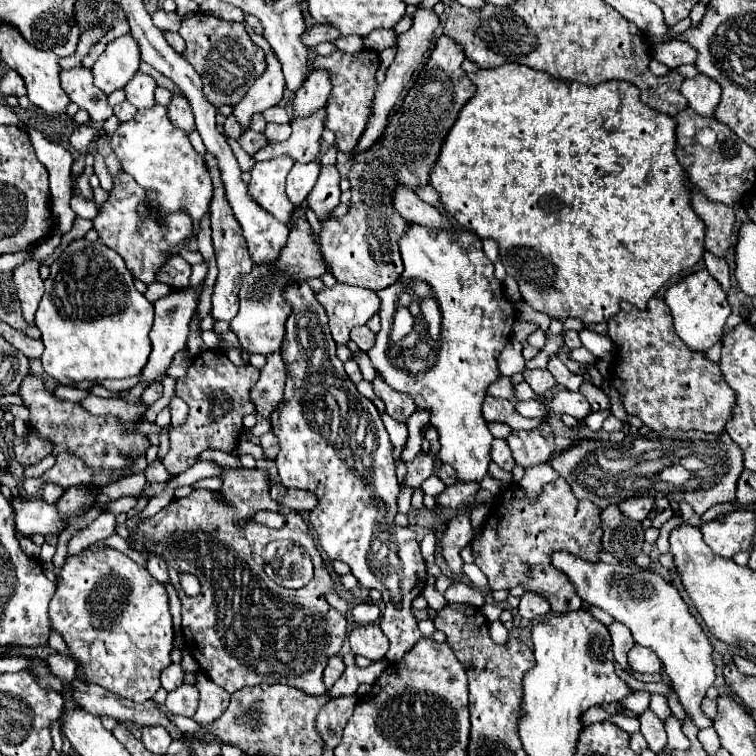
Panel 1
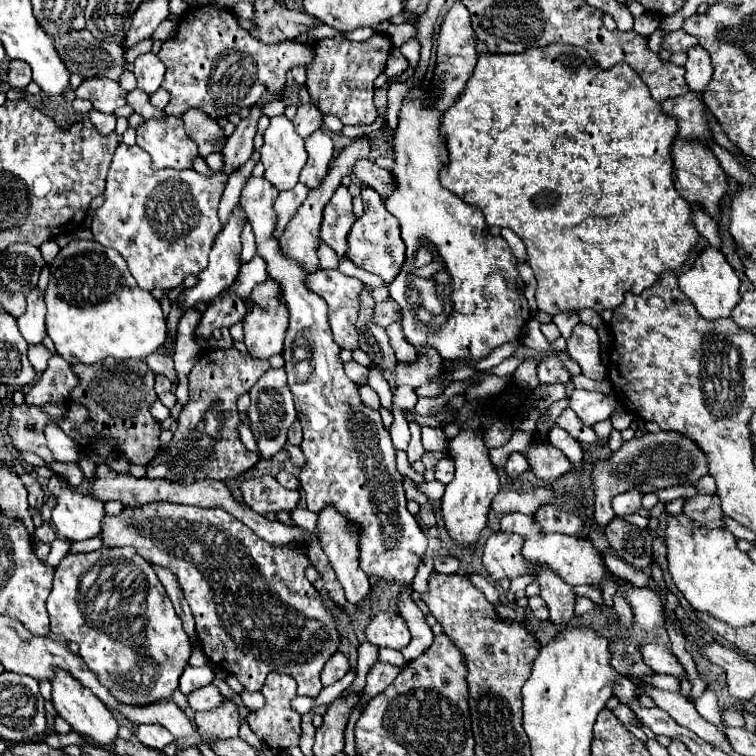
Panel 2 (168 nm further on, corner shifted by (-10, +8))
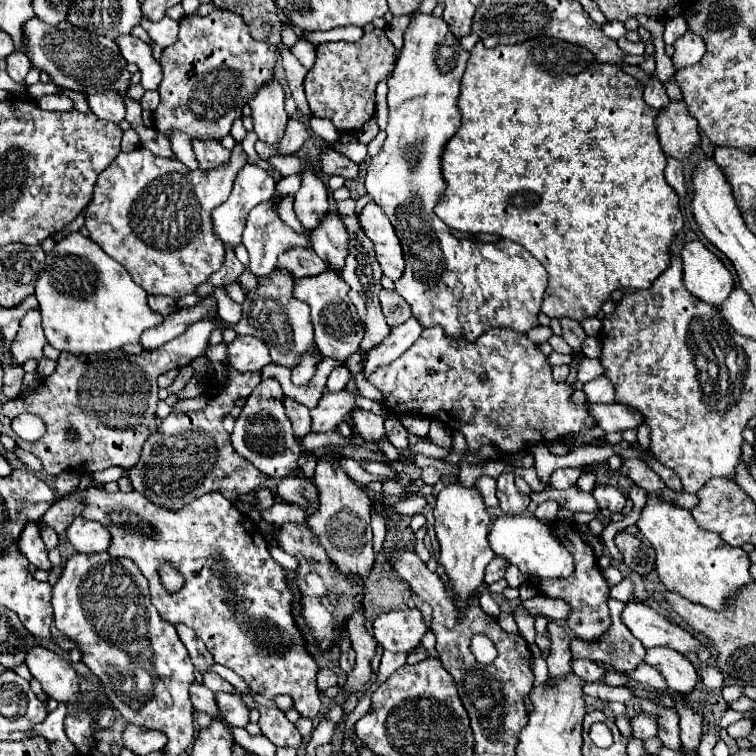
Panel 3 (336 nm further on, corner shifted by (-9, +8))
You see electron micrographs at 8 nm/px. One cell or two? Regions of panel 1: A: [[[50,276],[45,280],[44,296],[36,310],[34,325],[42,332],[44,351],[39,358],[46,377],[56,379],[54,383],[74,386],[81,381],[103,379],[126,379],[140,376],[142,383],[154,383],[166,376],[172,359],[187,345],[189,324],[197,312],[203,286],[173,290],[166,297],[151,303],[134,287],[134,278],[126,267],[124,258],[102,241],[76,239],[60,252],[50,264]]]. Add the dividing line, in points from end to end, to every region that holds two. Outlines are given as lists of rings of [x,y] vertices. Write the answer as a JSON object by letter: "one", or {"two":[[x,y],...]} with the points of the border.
{"A":{"two":[[153,304],[154,316],[148,333],[151,350],[145,365],[138,373],[139,375]]}}

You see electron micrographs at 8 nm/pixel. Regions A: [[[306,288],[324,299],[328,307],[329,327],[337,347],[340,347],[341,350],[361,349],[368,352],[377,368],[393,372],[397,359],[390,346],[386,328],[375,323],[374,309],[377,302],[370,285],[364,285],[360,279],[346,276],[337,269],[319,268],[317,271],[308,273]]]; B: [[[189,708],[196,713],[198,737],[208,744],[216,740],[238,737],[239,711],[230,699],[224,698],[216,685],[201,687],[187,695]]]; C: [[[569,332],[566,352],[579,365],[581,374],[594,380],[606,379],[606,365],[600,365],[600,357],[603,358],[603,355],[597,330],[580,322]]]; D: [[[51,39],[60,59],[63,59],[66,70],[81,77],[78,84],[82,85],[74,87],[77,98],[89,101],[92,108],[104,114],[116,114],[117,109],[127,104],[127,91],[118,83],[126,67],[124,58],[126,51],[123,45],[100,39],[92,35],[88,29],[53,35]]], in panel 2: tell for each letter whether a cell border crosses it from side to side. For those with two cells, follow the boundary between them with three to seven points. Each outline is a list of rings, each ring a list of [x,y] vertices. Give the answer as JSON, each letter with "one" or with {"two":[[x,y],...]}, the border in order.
{"A":{"two":[[364,285],[359,290],[359,307],[354,325],[358,335],[359,348]]},"B":{"two":[[225,698],[216,708],[196,712]]},"C":"one","D":{"two":[[81,80],[99,76],[111,78],[117,82]]}}

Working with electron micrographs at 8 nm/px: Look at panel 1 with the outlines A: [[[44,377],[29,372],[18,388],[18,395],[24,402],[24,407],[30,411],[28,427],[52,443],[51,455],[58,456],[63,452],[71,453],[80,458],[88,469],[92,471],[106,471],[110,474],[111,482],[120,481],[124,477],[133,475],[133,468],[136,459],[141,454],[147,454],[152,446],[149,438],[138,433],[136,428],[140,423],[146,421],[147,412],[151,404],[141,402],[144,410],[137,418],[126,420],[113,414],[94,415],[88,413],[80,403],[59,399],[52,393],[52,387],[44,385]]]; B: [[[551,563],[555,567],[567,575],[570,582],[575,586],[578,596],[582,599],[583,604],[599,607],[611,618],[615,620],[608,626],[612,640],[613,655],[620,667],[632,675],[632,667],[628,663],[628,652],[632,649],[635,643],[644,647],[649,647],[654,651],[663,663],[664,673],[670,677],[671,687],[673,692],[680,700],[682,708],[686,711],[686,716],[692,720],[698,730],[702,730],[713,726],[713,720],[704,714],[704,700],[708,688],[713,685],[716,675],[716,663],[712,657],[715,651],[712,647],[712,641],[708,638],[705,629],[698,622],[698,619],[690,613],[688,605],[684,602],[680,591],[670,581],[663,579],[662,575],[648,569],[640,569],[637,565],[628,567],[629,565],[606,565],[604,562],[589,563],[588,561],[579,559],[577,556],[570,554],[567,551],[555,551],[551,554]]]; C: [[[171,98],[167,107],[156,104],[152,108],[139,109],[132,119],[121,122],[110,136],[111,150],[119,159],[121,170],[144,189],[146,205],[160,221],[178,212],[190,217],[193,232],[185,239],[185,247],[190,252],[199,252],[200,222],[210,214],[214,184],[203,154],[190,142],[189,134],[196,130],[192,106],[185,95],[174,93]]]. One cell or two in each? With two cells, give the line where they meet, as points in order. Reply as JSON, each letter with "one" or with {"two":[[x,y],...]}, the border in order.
{"A":"one","B":{"two":[[614,620],[621,622],[630,631],[635,642]]},"C":{"two":[[166,107],[168,118],[188,134]]}}

